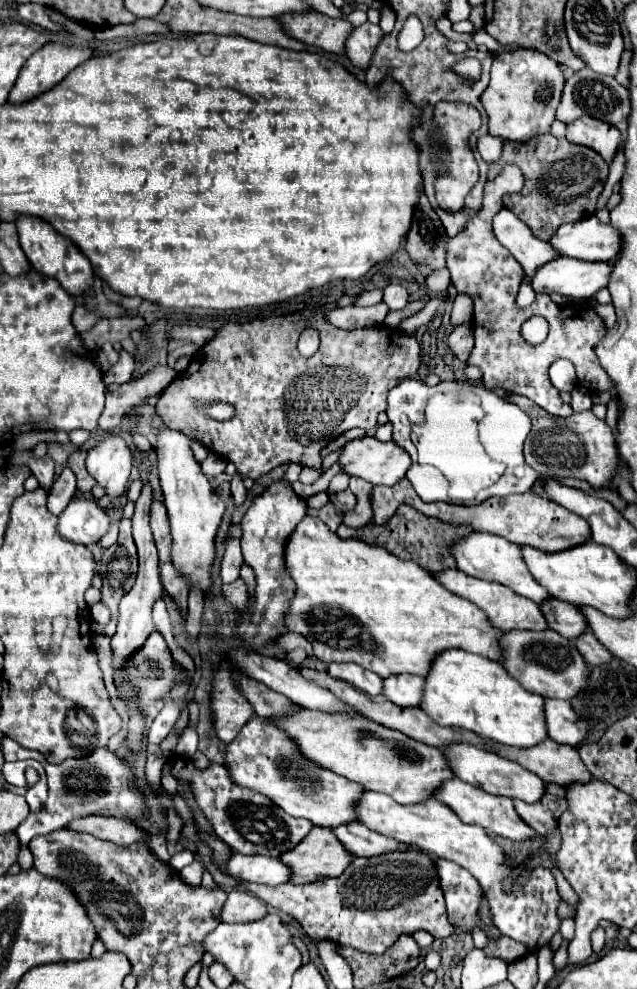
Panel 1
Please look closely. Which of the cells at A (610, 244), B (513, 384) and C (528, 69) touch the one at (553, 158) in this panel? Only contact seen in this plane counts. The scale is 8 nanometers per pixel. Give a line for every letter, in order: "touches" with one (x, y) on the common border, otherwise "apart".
A: touches (571, 222)
B: touches (521, 173)
C: touches (529, 140)

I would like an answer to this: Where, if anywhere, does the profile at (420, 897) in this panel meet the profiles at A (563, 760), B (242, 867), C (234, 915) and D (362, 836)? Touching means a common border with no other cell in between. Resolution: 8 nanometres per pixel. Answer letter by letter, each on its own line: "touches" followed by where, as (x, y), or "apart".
A: apart
B: touches (264, 884)
C: touches (257, 897)
D: touches (381, 853)

